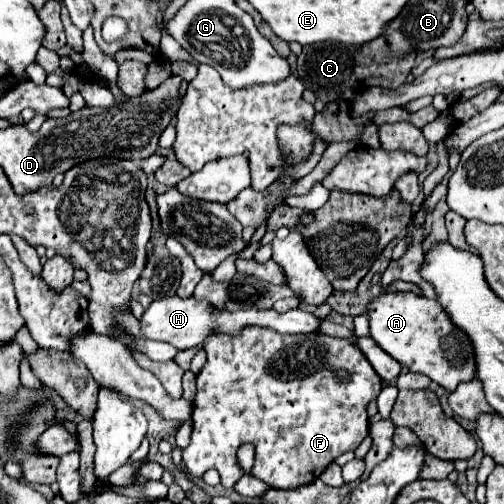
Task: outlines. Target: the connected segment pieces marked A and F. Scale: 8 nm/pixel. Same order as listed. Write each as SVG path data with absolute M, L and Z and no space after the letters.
M410 291L380 293L368 303L366 315L370 339L410 371L430 377L446 391L454 391L458 383L474 379L472 345L462 331L456 331L436 299L414 295Z
M246 327L244 331L240 331L240 335L212 335L204 341L204 349L208 353L208 361L202 367L202 371L198 373L198 381L196 381L196 399L194 399L194 411L192 411L192 423L194 423L194 431L192 431L192 439L190 445L186 449L182 449L182 461L188 467L188 471L194 477L202 477L206 469L216 469L220 473L220 483L224 487L232 487L242 475L244 469L240 467L238 459L236 459L236 451L240 445L244 443L252 443L254 445L254 467L252 467L252 475L260 481L264 481L268 487L272 489L296 489L300 485L312 483L320 477L320 473L342 453L346 451L356 451L356 447L362 443L362 439L368 435L368 415L366 415L366 405L378 397L380 389L382 389L382 381L376 375L376 371L372 371L372 365L364 359L362 351L358 351L358 347L354 345L354 341L350 339L336 339L330 335L322 335L322 333L310 333L310 335L282 335L276 331L270 331L268 327Z

